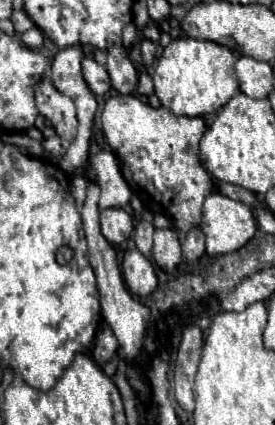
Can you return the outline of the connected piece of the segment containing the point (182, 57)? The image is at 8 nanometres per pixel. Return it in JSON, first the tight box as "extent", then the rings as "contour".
{"extent":[153,38,239,116],"contour":[[[175,38],[165,46],[163,56],[157,60],[153,74],[155,94],[159,96],[161,106],[177,116],[213,114],[239,92],[233,64],[235,54],[225,46],[197,38]]]}

